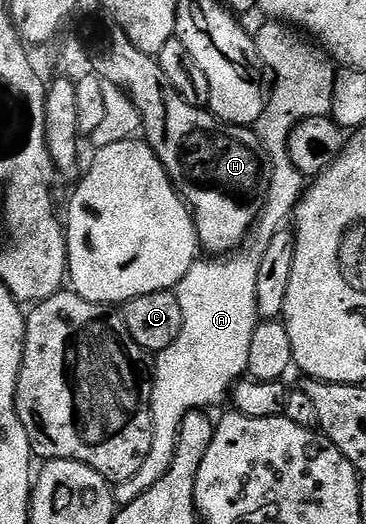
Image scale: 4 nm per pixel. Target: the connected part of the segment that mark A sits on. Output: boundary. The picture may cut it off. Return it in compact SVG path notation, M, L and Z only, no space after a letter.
M267 23L271 25L263 25L259 29L259 33L254 34L254 41L260 51L260 57L264 64L269 67L270 72L273 74L273 88L270 92L270 101L264 109L264 113L261 115L258 122L253 126L255 133L259 137L259 144L263 146L266 156L270 158L269 165L269 180L267 183L267 191L265 194L265 200L263 208L259 214L259 220L256 221L254 230L249 240L238 251L230 255L219 255L214 259L207 259L211 261L203 261L204 259L196 259L189 267L189 271L184 277L182 277L178 285L174 288L174 293L177 295L177 299L181 303L181 335L177 335L177 339L172 343L164 353L158 354L153 361L153 380L151 382L151 414L153 415L153 443L149 447L149 455L145 455L145 463L141 463L141 471L137 471L137 475L133 475L133 479L125 479L118 482L114 486L113 492L115 494L116 506L122 507L133 503L133 499L138 499L140 495L145 495L145 491L149 491L149 487L153 487L153 483L157 483L157 479L161 479L161 475L165 475L165 471L169 471L169 467L173 463L173 455L175 454L175 444L177 443L177 435L179 434L179 428L181 427L181 419L185 419L185 415L189 415L195 409L201 409L204 411L210 410L210 405L219 405L222 401L228 400L229 394L235 387L235 382L240 380L247 373L247 364L249 363L249 342L253 339L253 331L256 325L259 324L260 318L257 309L257 296L256 296L256 284L257 284L257 271L258 264L261 263L265 249L269 245L269 239L273 239L273 235L279 230L280 227L286 226L288 222L292 220L293 214L299 204L299 198L303 196L305 192L305 178L303 174L297 171L297 167L293 167L293 163L289 159L287 154L287 144L291 138L291 133L297 128L300 123L306 117L325 117L331 112L331 104L333 103L333 95L335 94L335 74L337 72L337 65L334 60L329 56L326 49L320 47L318 44L312 43L310 45L308 38L304 36L302 32L296 31L290 24L287 23Z

